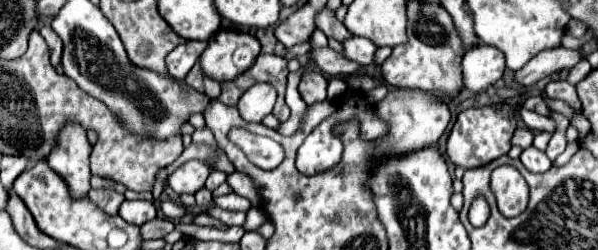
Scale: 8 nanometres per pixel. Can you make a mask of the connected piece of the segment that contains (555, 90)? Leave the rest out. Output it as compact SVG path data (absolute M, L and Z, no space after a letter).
M551 81L547 87L545 87L547 95L553 97L553 99L563 99L567 101L573 109L579 109L581 103L577 99L577 89L573 85L569 85L567 81Z

